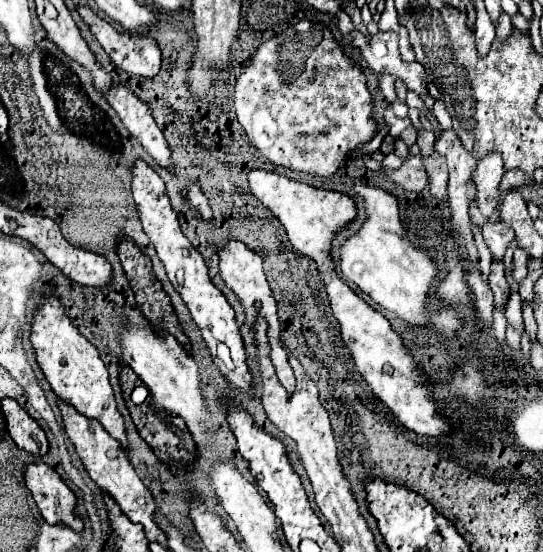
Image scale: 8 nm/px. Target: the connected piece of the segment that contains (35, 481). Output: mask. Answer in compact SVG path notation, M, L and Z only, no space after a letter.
M39 462L27 464L23 468L23 480L27 490L33 494L33 500L49 524L69 524L75 532L83 530L83 522L75 516L75 494L59 478L59 474Z

